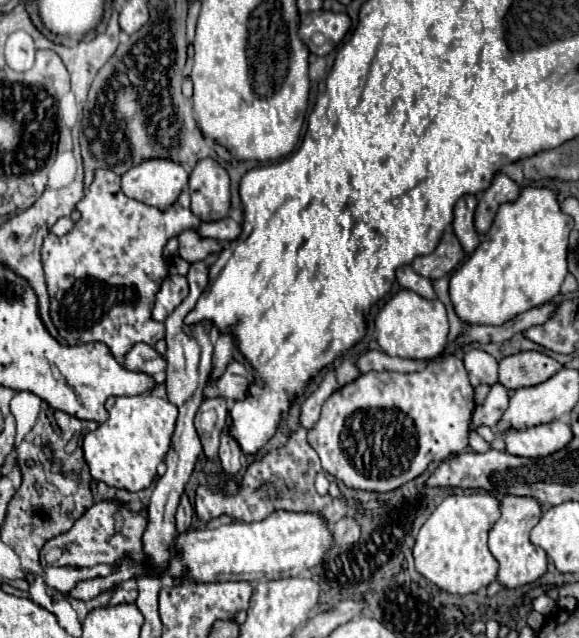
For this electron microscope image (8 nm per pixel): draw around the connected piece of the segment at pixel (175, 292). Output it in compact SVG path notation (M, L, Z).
M168 275L156 293L156 303L152 309L154 321L164 321L188 295L188 281L182 275Z

